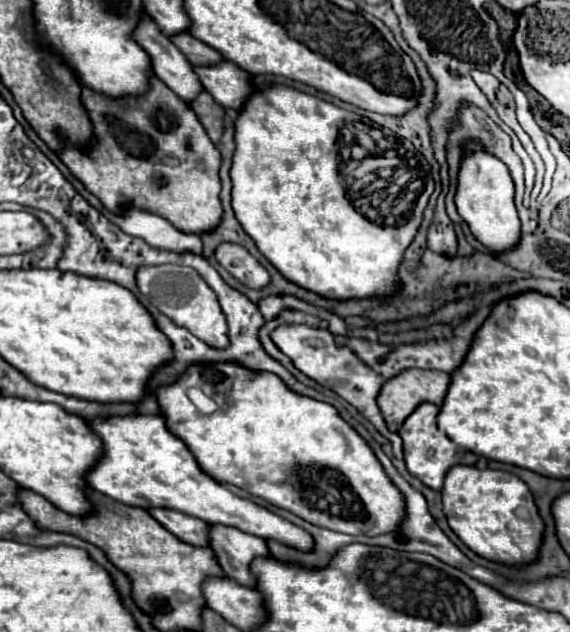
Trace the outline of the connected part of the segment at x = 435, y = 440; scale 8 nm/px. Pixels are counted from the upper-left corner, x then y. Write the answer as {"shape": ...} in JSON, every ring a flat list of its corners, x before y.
{"shape":[[421,404,401,426,399,436,403,438,403,446,405,446,405,464,407,470,419,478,425,486,429,486,431,490,441,490,443,488,443,478,447,474,447,470,451,470,457,464,465,464,465,466,475,466,477,456,463,450,461,446,457,446,455,442,451,442,449,436,441,434,437,430,437,414,439,408,435,404]]}

